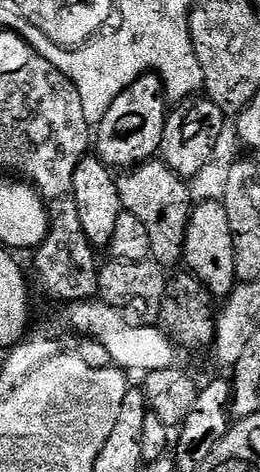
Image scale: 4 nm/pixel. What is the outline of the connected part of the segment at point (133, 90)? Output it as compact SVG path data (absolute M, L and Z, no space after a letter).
M150 73L137 77L115 98L113 105L109 105L109 113L105 113L105 117L97 124L93 147L99 150L96 151L98 158L112 169L130 169L154 160L159 154L161 133L165 133L169 110L164 99L163 82L158 75Z

